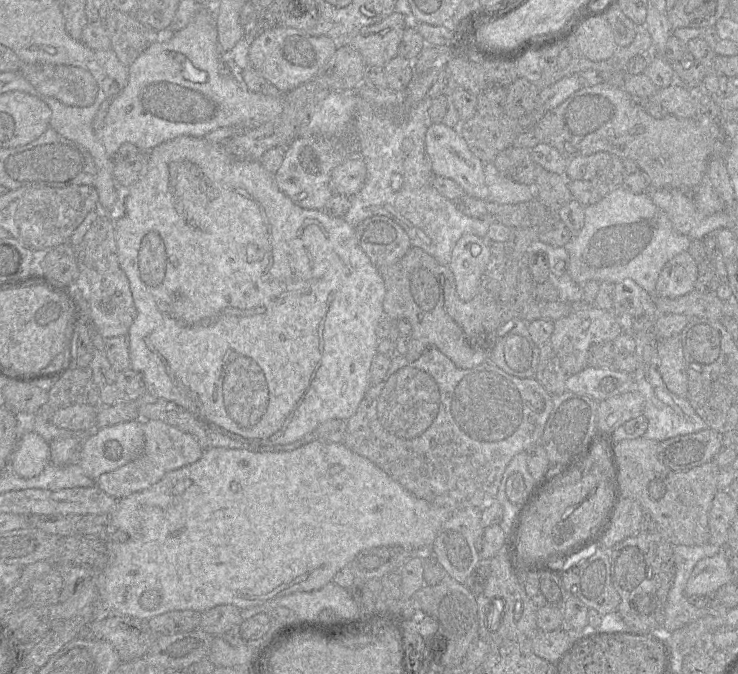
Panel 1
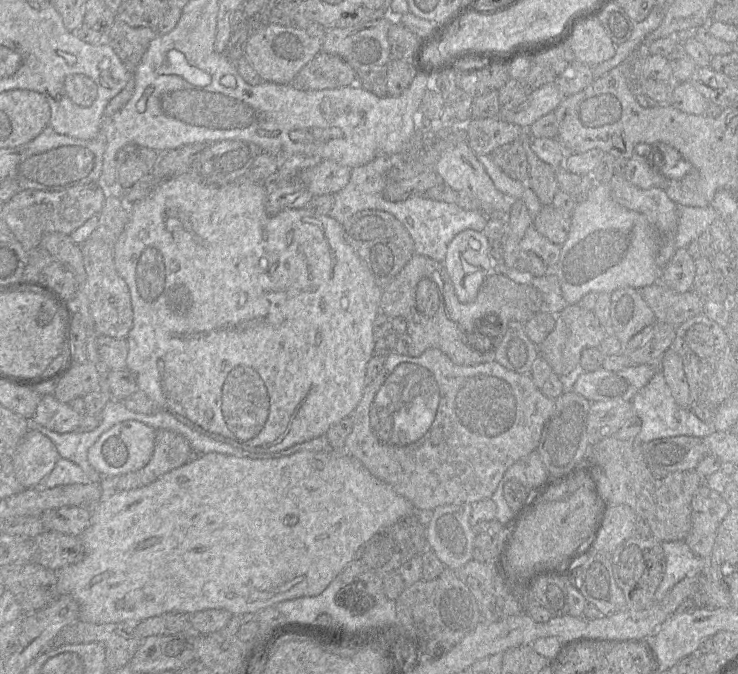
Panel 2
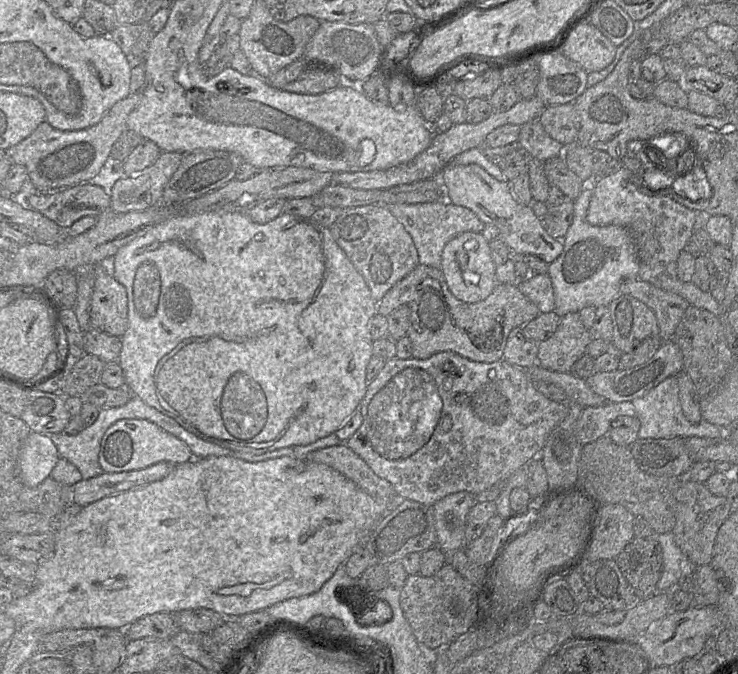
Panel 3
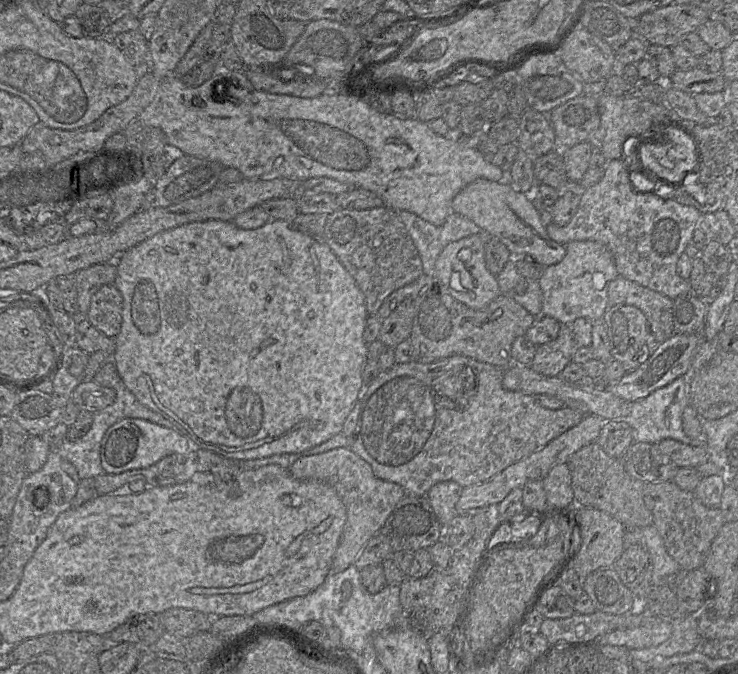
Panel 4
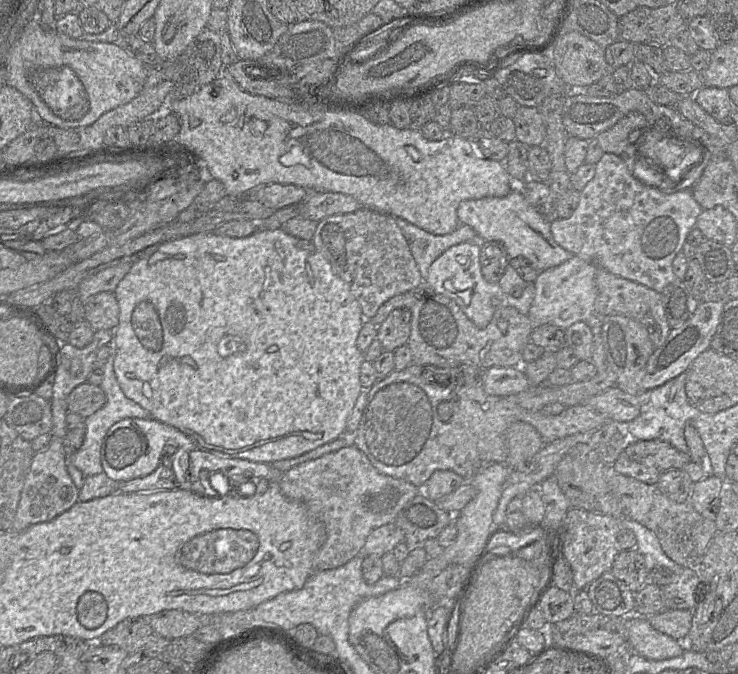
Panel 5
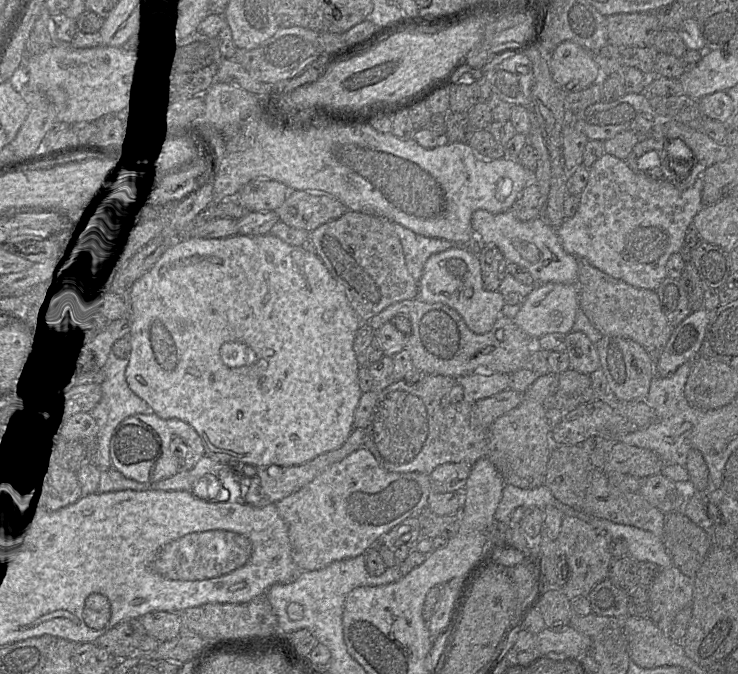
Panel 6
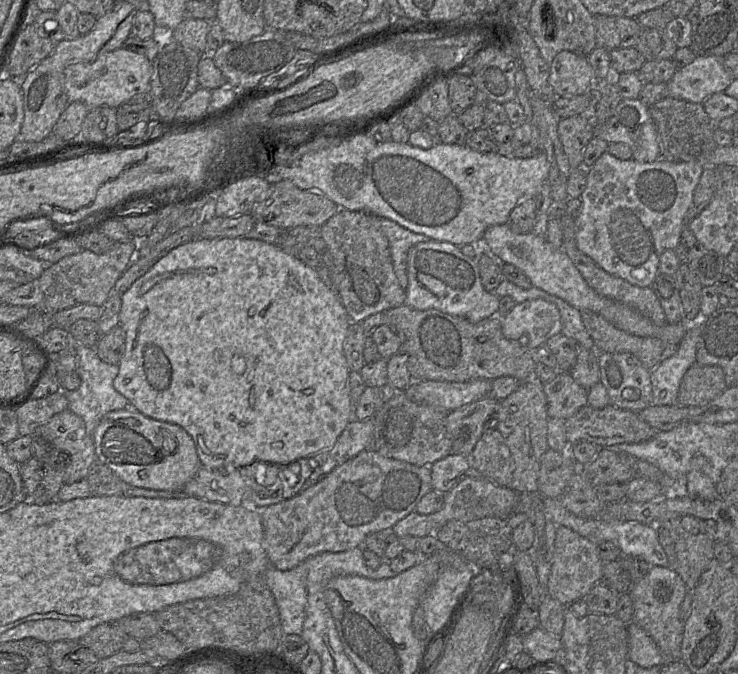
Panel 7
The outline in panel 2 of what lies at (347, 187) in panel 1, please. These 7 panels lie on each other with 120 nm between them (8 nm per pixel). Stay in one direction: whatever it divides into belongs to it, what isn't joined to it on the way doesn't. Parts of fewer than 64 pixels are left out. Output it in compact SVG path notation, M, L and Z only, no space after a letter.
M322 160L317 165L301 171L298 179L313 196L335 194L348 184L351 170L333 160Z

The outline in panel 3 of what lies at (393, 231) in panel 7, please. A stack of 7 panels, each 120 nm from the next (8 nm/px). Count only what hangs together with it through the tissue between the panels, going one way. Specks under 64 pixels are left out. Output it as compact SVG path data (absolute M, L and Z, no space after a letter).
M446 199L417 204L389 204L386 208L412 237L419 263L436 269L441 269L443 249L450 240L464 232L482 233L486 225L470 209L454 205Z

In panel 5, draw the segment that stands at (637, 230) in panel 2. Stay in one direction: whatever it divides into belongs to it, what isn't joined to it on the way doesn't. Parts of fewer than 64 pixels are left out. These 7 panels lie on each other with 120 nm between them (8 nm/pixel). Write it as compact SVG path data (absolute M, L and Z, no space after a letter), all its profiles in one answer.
M577 256L563 264L539 272L534 281L535 296L527 313L534 326L553 324L566 330L576 322L586 320L593 314L597 297L595 274L597 266Z

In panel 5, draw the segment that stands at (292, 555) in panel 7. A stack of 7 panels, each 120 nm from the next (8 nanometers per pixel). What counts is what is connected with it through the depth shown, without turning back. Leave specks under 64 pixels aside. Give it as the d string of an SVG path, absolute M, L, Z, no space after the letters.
M355 445L292 467L283 473L279 485L285 497L302 503L325 526L326 538L313 558L313 571L334 569L346 564L361 551L368 535L373 530L394 523L400 510L422 492L422 488L408 481L379 472Z

